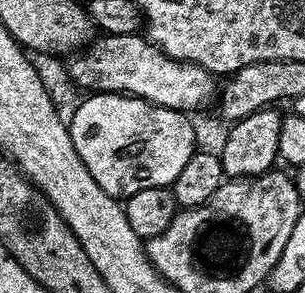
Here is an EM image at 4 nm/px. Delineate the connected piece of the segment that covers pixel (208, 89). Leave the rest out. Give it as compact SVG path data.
M142 34L103 35L71 60L74 60L70 64L71 78L80 87L90 88L86 90L91 93L116 92L138 96L149 104L159 104L187 114L205 109L208 106L205 104L213 105L220 88L213 72L164 54Z

